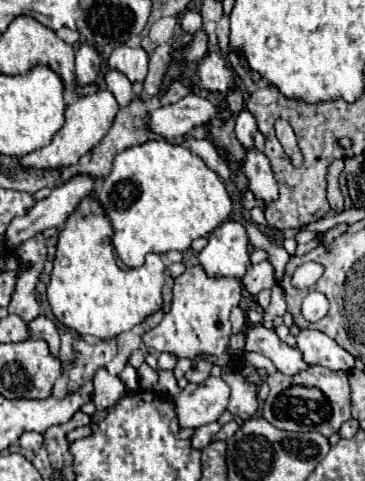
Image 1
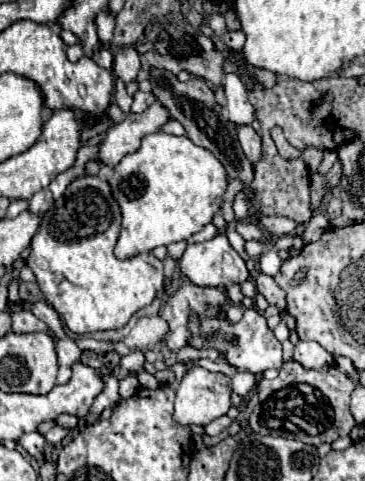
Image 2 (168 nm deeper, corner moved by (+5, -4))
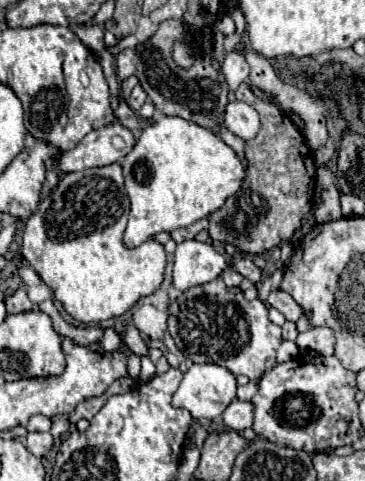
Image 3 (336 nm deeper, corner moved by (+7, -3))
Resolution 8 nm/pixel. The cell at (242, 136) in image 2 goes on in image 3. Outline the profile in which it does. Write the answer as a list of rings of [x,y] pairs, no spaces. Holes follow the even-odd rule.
[[[242,101],[228,103],[226,115],[224,115],[224,125],[234,135],[238,135],[244,141],[254,139],[256,133],[258,133],[258,129],[260,129],[260,121],[258,121],[256,111],[250,105],[242,103]]]

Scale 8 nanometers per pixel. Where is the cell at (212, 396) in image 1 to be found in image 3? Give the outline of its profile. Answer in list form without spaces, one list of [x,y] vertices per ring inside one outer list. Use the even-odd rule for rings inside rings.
[[[192,363],[184,373],[184,379],[174,393],[172,405],[176,409],[186,409],[194,419],[216,419],[236,397],[236,379],[226,367],[216,367],[216,363]]]

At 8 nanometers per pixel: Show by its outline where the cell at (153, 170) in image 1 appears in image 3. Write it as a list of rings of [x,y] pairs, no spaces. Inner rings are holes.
[[[158,115],[158,123],[140,133],[134,149],[122,161],[124,185],[130,199],[130,219],[124,245],[134,249],[160,231],[192,225],[220,209],[240,189],[246,175],[236,153],[212,131],[180,117]]]

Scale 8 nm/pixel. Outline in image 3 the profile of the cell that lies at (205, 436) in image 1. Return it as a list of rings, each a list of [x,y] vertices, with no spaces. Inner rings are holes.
[[[234,399],[228,409],[222,413],[222,421],[226,427],[234,431],[244,431],[252,427],[252,403],[242,403]]]

